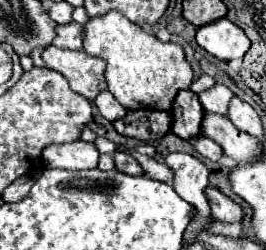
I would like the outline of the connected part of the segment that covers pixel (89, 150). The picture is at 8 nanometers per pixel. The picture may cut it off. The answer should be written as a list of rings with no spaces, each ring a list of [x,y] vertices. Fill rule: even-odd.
[[[85,141],[49,145],[43,151],[43,161],[47,167],[57,167],[67,171],[95,169],[99,161],[99,151],[95,149],[93,143],[85,143]]]

